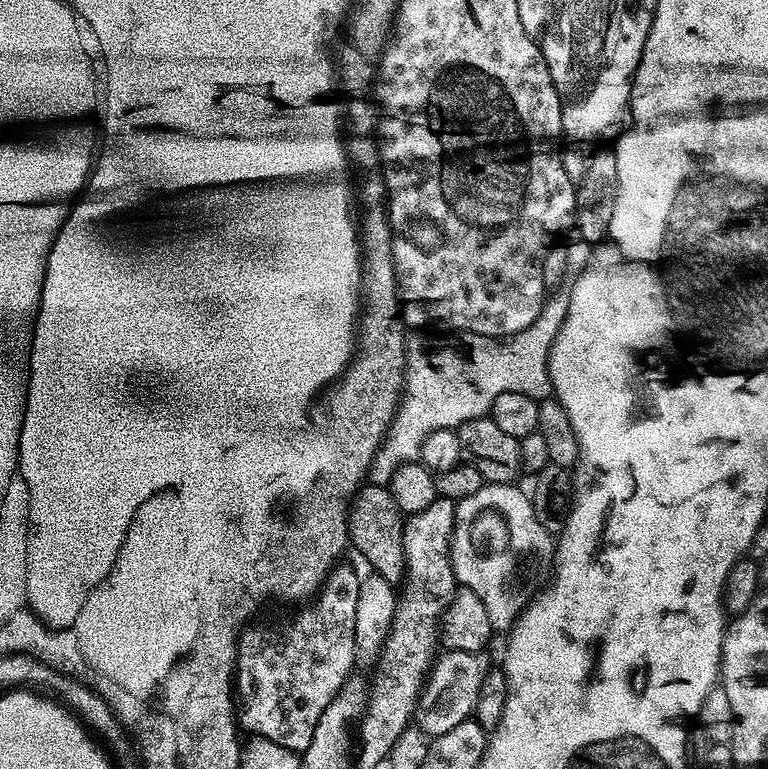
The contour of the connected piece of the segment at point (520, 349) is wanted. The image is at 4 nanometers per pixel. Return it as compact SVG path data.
M560 286L547 293L542 310L530 326L520 332L511 333L503 338L483 334L469 335L468 348L440 348L427 353L431 358L431 366L407 365L404 377L404 390L400 404L392 419L388 432L380 442L380 449L374 454L372 465L368 468L367 483L391 485L393 477L400 466L408 461L415 461L420 455L422 442L436 429L459 429L461 424L479 416L487 416L494 406L494 398L498 394L526 394L537 402L549 399L553 395L552 379L548 373L548 355L552 349L558 330L562 330L562 322L566 318L566 310L570 306L571 287Z

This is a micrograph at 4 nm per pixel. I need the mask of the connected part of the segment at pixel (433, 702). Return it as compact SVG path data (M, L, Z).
M460 649L444 650L435 657L424 687L420 689L420 699L416 701L414 713L415 727L420 727L428 738L446 734L446 730L454 730L458 722L469 719L475 713L478 694L490 671L490 665L479 659L482 658L477 653Z

